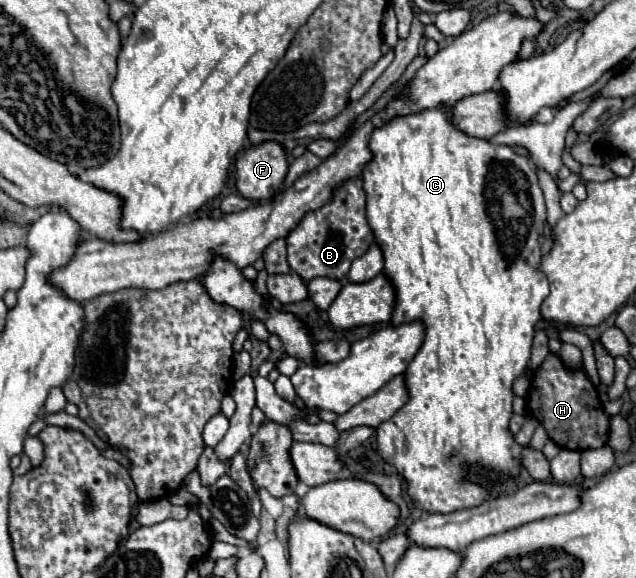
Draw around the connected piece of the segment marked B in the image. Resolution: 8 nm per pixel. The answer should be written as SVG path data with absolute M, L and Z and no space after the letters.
M361 177L345 179L333 189L331 201L303 215L299 225L287 235L287 261L291 271L309 281L313 277L331 277L343 281L351 261L363 255L375 241L365 217L365 193Z

